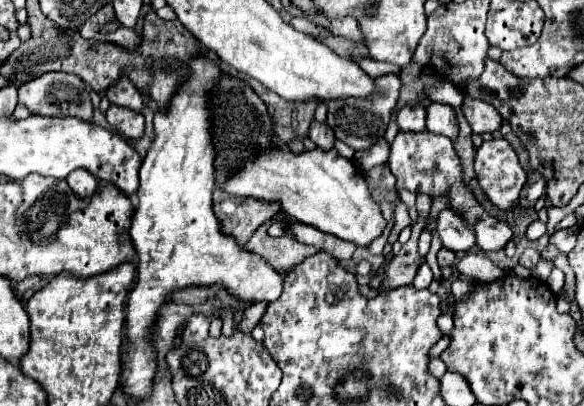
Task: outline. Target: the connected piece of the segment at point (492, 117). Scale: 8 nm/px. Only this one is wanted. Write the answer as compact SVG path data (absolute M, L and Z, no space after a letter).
M465 96L461 110L475 134L493 134L501 128L501 120L503 120L501 114L485 100Z

